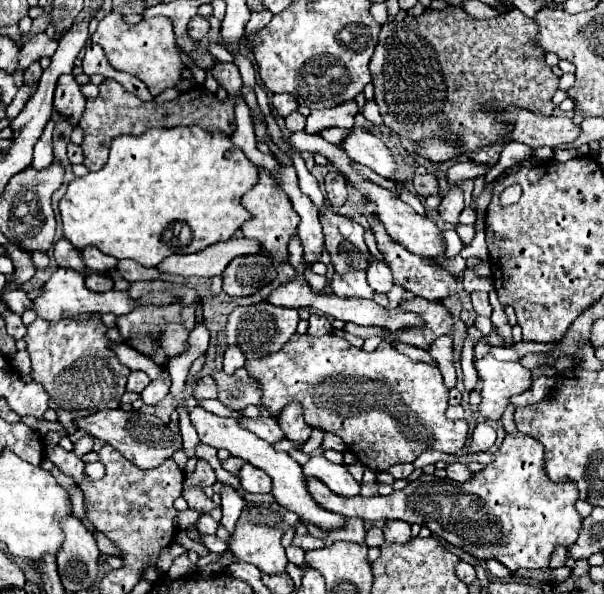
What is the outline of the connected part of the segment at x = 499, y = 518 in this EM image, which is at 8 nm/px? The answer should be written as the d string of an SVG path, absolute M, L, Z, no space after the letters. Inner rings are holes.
M520 431L506 435L504 443L492 453L494 461L488 463L482 471L474 473L474 479L468 483L456 483L452 479L440 479L436 475L420 475L416 481L410 481L402 491L394 491L392 495L354 495L352 499L344 499L328 491L324 483L308 477L308 491L316 497L328 511L336 511L344 517L360 517L364 521L390 521L400 519L406 523L418 523L420 527L428 527L432 535L460 547L480 561L496 559L506 565L510 571L518 569L546 569L550 565L550 557L556 547L570 547L578 539L578 531L582 525L582 517L576 513L574 503L578 499L578 491L574 483L552 483L544 471L544 447L534 439Z

